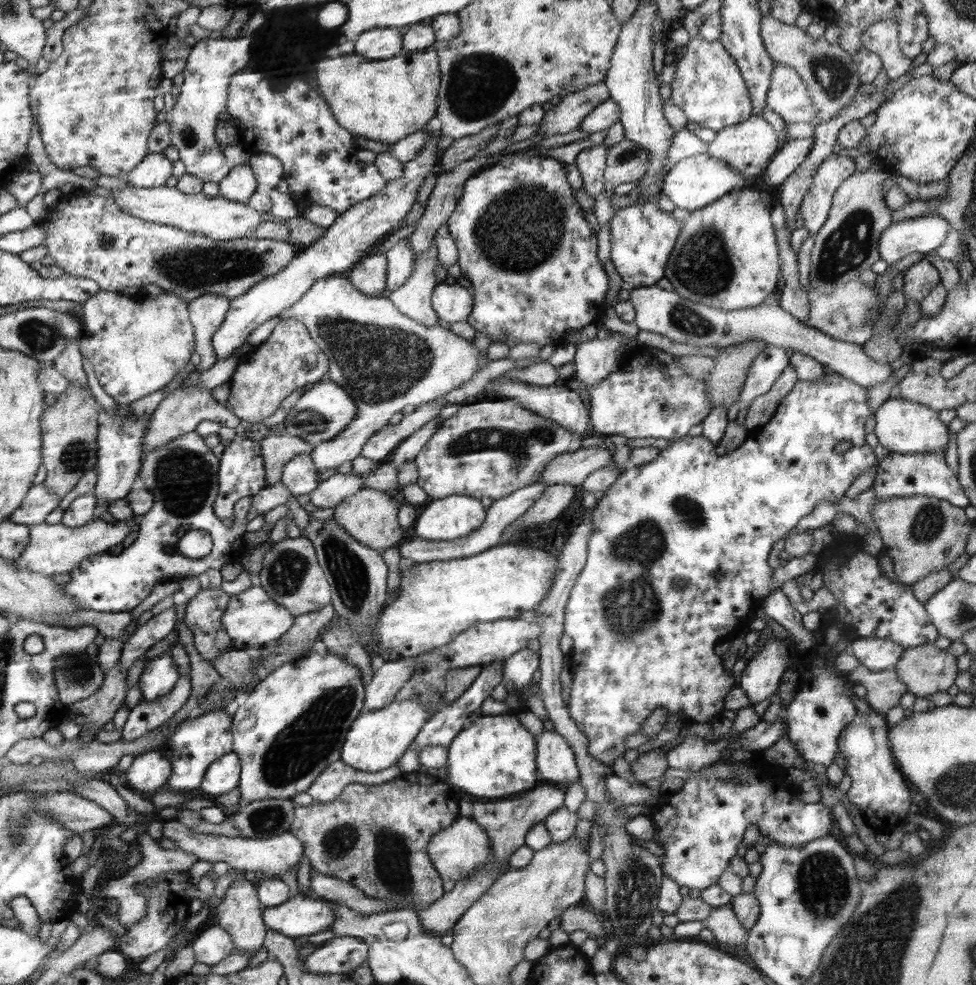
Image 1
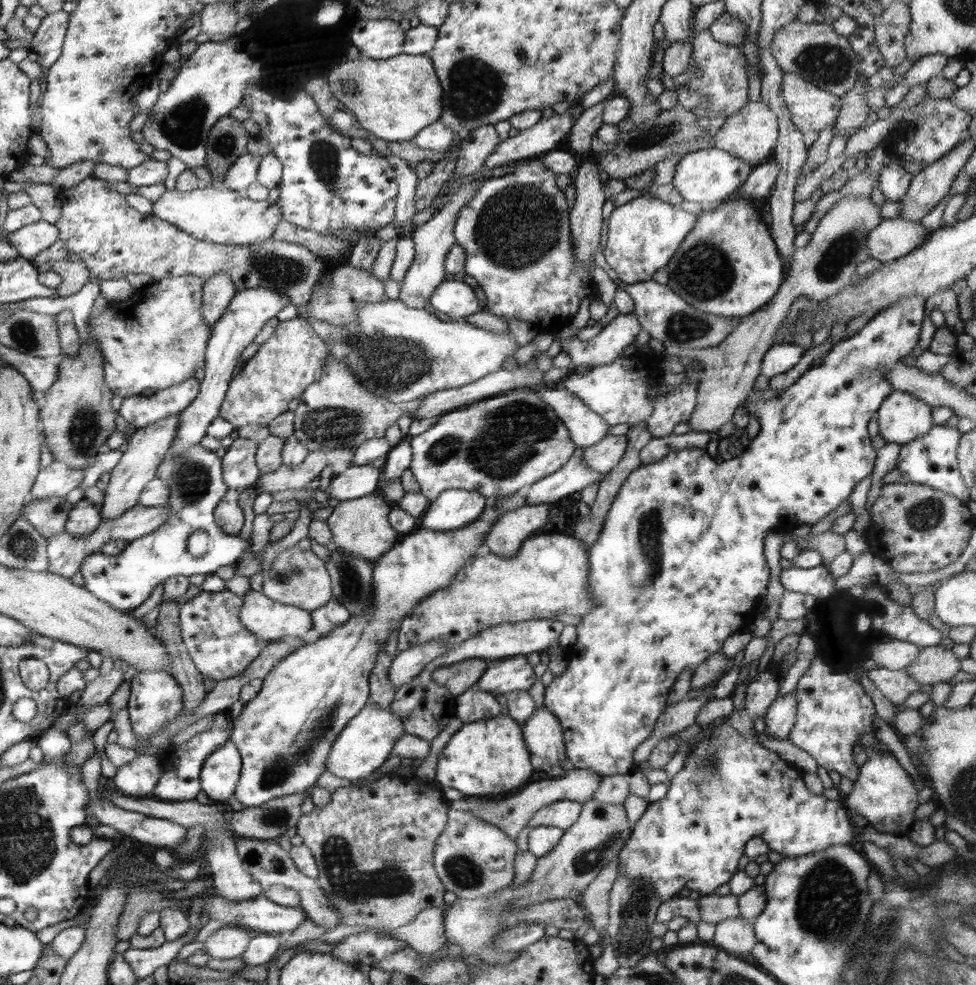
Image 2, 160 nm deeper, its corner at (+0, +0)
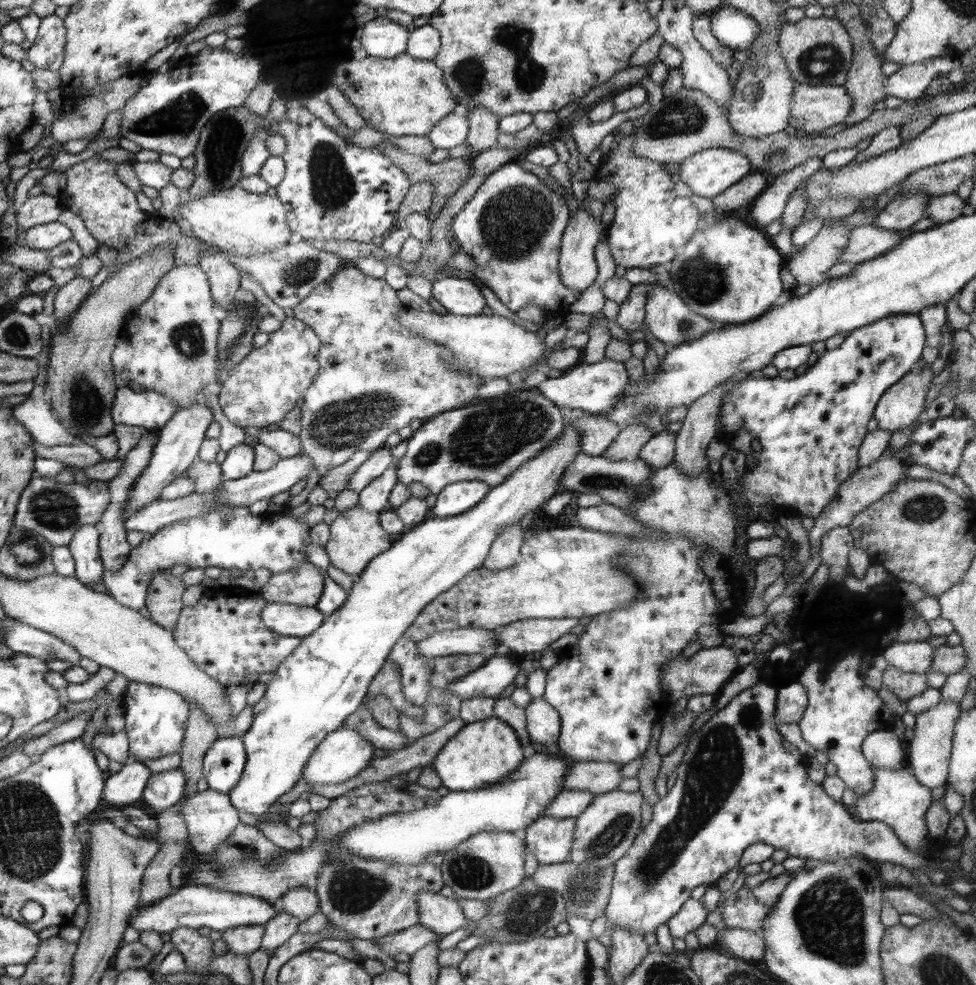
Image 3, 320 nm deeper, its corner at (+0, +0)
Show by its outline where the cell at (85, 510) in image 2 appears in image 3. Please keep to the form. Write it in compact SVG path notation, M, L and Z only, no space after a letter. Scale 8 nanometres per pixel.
M96 524L83 526L75 532L69 549L76 561L75 577L88 587L105 576L100 555L100 530Z

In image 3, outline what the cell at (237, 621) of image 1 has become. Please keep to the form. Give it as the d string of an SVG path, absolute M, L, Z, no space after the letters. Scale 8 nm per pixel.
M272 602L261 612L261 620L271 631L289 637L309 637L325 623L325 615L316 607Z

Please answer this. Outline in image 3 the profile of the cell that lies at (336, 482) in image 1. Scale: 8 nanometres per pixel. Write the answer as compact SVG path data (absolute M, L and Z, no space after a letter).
M390 446L373 449L370 456L350 475L350 479L346 481L348 485L344 490L353 490L359 494L360 491L366 489L366 486L370 486L376 478L390 469L395 459Z

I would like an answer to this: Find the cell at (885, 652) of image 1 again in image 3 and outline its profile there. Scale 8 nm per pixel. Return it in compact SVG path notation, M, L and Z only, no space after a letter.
M928 640L892 643L886 648L883 656L888 658L890 667L902 672L927 673L931 670L935 648Z

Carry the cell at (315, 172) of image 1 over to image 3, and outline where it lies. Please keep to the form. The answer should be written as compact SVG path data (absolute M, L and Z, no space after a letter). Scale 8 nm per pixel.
M290 99L285 119L278 122L278 125L274 125L274 128L276 129L277 134L284 136L284 139L286 140L286 150L282 156L285 160L285 177L276 187L275 197L281 199L285 205L291 231L298 232L304 241L309 242L318 241L319 239L334 239L370 243L374 236L381 236L384 232L388 232L396 227L398 212L405 200L405 196L409 192L411 182L405 171L396 163L393 163L389 156L382 154L380 151L375 151L373 148L358 147L352 143L346 142L346 140L338 136L330 126L322 122L320 118L314 117L312 111L305 106L305 103L302 103L302 100L293 102L292 99Z

